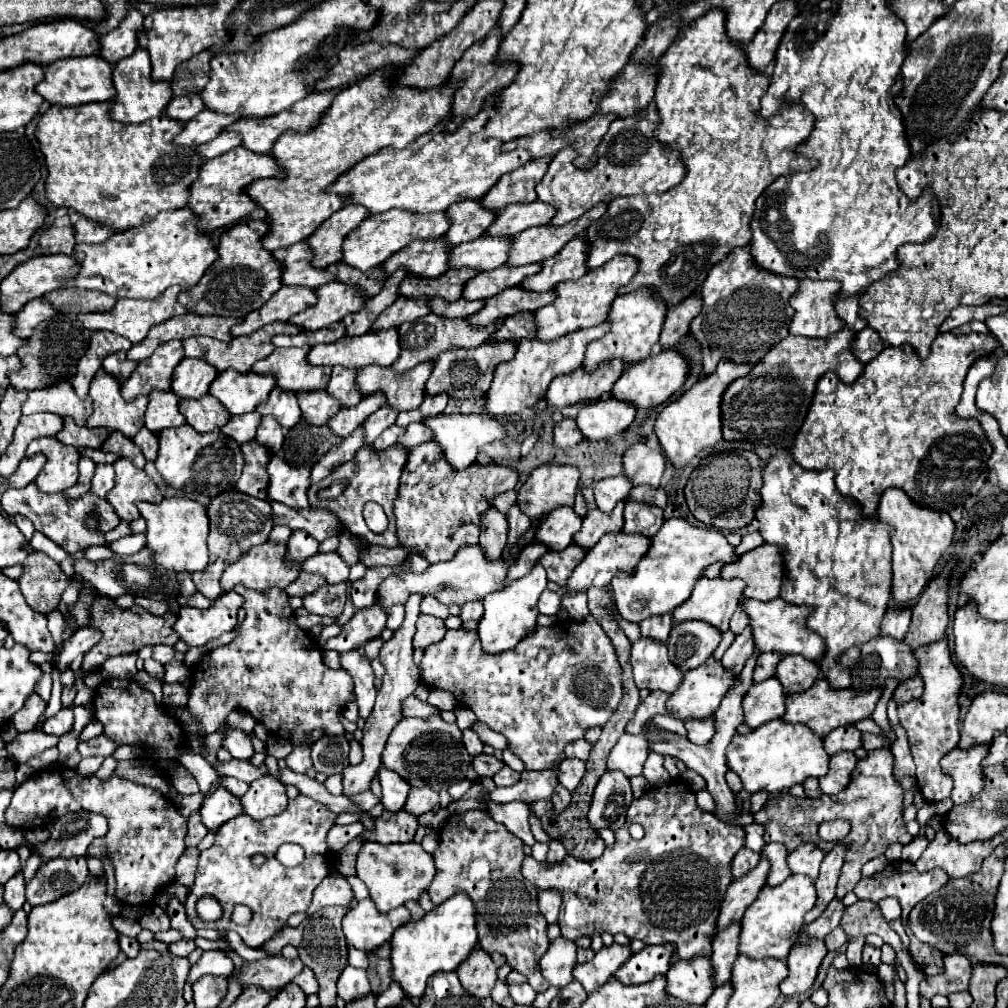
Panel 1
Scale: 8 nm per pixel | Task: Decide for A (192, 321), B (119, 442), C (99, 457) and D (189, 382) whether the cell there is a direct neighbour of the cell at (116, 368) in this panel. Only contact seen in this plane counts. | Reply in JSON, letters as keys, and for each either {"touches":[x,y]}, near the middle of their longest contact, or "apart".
{"A":{"touches":[130,359]},"B":"apart","C":"apart","D":"apart"}

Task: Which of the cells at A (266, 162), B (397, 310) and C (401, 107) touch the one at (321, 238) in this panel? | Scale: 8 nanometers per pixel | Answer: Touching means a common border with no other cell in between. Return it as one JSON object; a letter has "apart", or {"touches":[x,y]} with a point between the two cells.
{"A":"apart","B":"apart","C":{"touches":[324,221]}}

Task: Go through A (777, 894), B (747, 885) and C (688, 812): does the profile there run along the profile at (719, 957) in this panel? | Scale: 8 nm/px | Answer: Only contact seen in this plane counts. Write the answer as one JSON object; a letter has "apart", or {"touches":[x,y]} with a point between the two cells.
{"A":{"touches":[739,938]},"B":{"touches":[728,925]},"C":{"touches":[711,943]}}

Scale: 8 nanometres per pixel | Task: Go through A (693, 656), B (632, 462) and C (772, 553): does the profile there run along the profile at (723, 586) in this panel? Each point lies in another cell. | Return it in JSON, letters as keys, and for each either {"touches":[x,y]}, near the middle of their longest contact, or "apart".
{"A":{"touches":[702,621]},"B":"apart","C":{"touches":[736,578]}}

